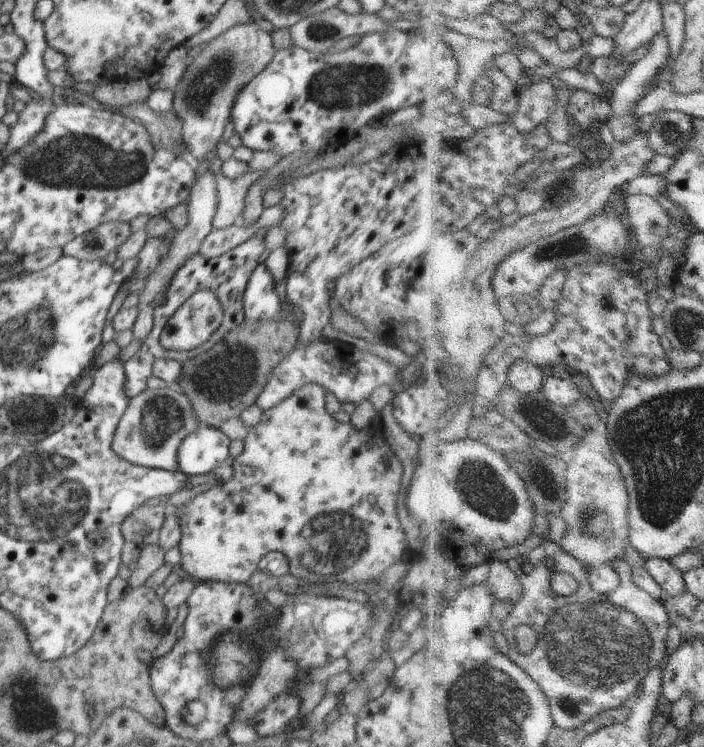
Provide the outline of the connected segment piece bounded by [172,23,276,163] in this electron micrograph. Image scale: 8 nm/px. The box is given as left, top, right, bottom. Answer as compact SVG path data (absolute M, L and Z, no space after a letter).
M244 24L231 28L226 33L220 34L208 42L198 56L190 60L187 71L174 90L173 112L183 120L183 138L187 148L187 155L194 163L204 162L206 154L222 140L224 126L229 122L231 106L234 104L238 91L250 82L259 72L268 66L274 58L275 49L272 37L266 31L259 29L257 24Z

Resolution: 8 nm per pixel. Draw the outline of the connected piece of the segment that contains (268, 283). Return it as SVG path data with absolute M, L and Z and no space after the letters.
M264 263L254 267L243 294L245 318L270 321L280 314L280 298L275 283Z

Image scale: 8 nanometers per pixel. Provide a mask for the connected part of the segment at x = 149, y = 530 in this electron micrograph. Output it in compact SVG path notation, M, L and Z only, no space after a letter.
M159 503L156 505L140 505L131 512L121 524L121 533L125 540L132 541L139 548L159 542L166 514L165 507Z

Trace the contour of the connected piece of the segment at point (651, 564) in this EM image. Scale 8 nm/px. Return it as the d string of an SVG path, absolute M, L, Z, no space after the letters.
M652 557L646 560L646 565L666 593L679 595L686 590L685 572L674 564L673 559Z

